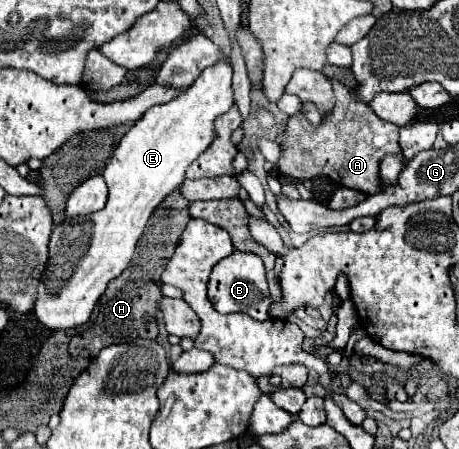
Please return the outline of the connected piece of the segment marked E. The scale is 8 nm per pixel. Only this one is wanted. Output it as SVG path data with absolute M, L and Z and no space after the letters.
M219 60L205 68L175 100L149 108L121 138L103 170L103 178L109 186L105 208L93 216L65 218L53 228L49 260L37 286L33 308L41 326L49 330L69 330L89 320L109 280L129 266L151 212L185 180L187 166L213 142L213 120L235 102L231 74L231 64Z

